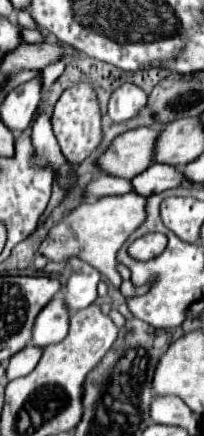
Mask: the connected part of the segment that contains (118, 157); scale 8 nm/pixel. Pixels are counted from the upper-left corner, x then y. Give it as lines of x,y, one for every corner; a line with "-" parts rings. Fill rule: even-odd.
136,128
112,142
98,164
106,174
134,178
154,164
160,128

